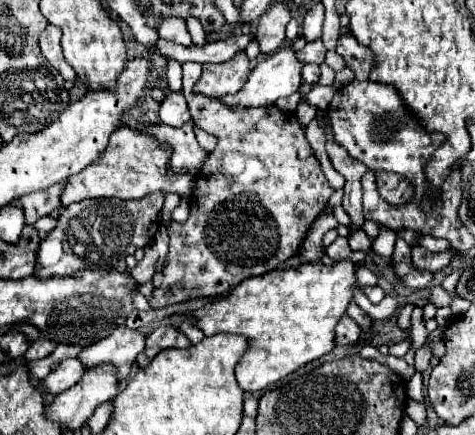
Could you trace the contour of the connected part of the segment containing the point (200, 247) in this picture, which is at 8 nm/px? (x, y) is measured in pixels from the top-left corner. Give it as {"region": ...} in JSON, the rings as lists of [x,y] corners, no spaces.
{"region":[[[189,89],[189,95],[185,97],[195,125],[215,135],[219,145],[209,153],[197,175],[199,181],[191,197],[191,215],[187,223],[179,225],[171,221],[169,225],[171,245],[167,267],[163,269],[163,283],[149,297],[153,309],[219,295],[247,277],[273,271],[279,263],[297,253],[311,223],[327,207],[333,193],[305,137],[305,127],[299,123],[295,113],[281,113],[277,107],[233,111],[219,101],[197,95],[193,89]]]}

